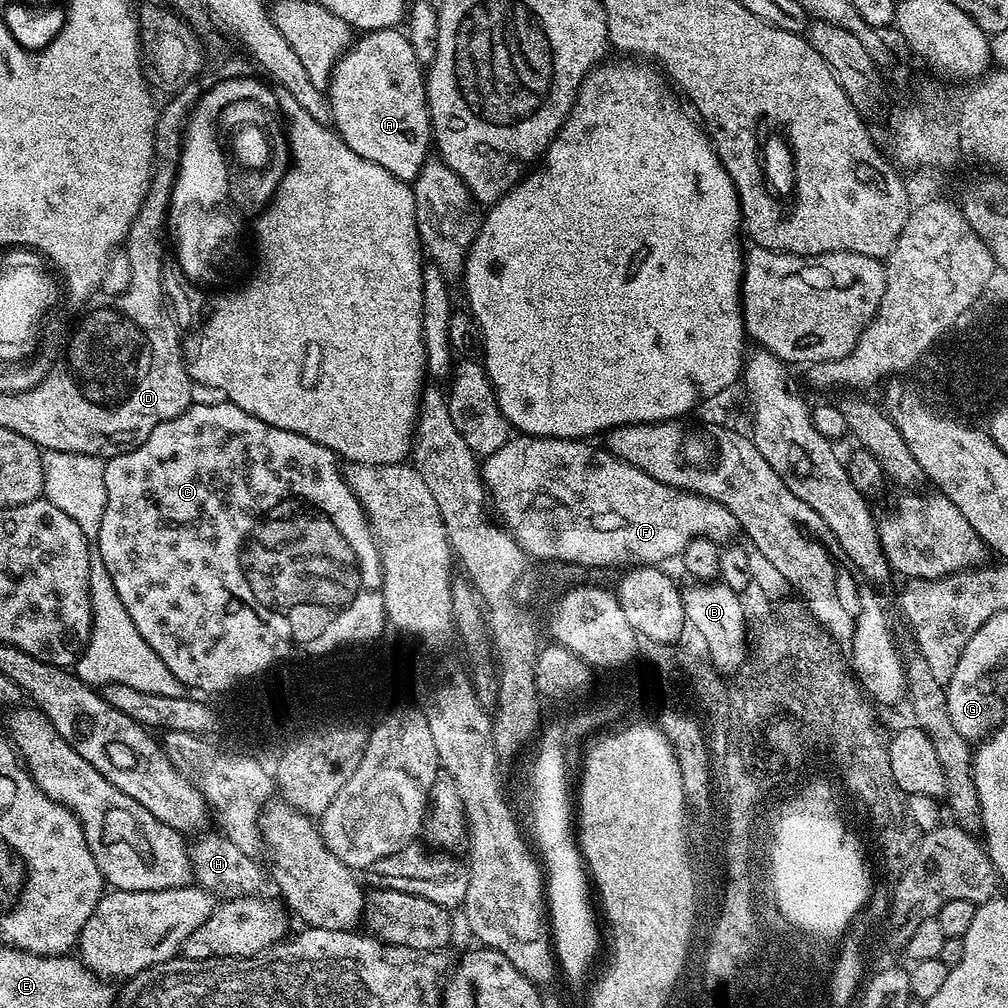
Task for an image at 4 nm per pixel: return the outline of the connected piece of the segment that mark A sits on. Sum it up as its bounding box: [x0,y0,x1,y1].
[326,28,433,182]

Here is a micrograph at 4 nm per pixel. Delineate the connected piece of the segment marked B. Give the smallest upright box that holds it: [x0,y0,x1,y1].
[684,582,748,673]

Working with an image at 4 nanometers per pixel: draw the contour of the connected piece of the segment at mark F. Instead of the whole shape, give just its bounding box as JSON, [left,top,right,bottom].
[482,434,740,569]

